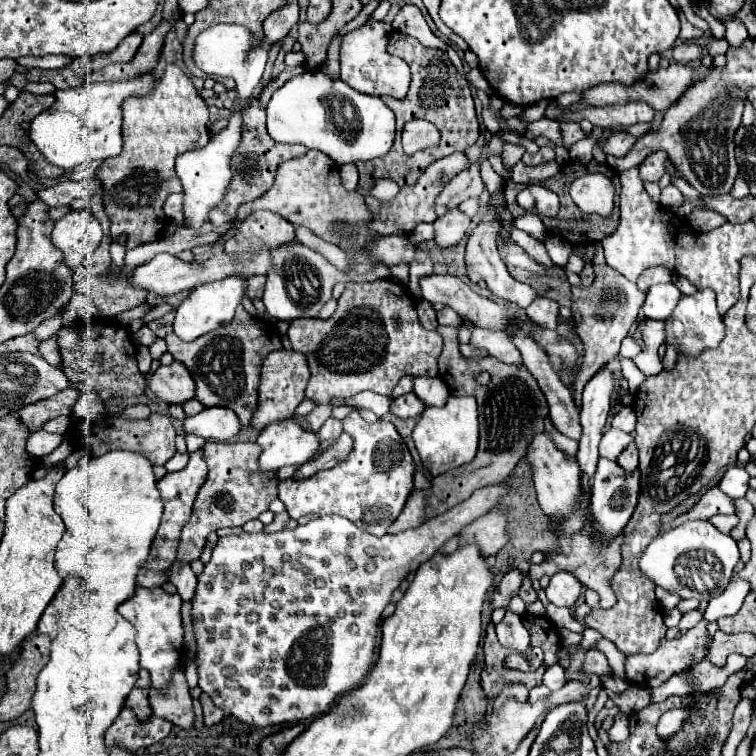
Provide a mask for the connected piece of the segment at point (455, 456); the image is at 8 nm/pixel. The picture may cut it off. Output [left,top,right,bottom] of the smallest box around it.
[413,396,479,476]

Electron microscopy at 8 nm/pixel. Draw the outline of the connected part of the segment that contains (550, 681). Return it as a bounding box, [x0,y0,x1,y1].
[543,664,565,690]

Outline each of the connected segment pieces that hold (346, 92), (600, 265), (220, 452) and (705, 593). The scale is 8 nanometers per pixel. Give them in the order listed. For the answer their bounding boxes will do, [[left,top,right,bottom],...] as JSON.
[[267,72,395,162],[571,242,645,406],[177,442,277,562],[639,522,739,602]]

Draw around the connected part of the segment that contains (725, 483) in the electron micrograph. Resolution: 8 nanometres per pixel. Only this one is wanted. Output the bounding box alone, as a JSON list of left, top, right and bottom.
[719,466,751,498]

